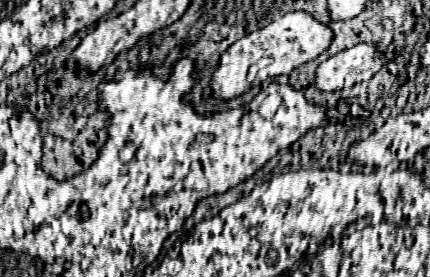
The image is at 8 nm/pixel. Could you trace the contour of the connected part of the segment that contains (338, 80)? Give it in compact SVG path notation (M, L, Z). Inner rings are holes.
M371 43L345 49L315 69L315 87L321 91L341 91L355 83L369 81L383 67L383 55Z

